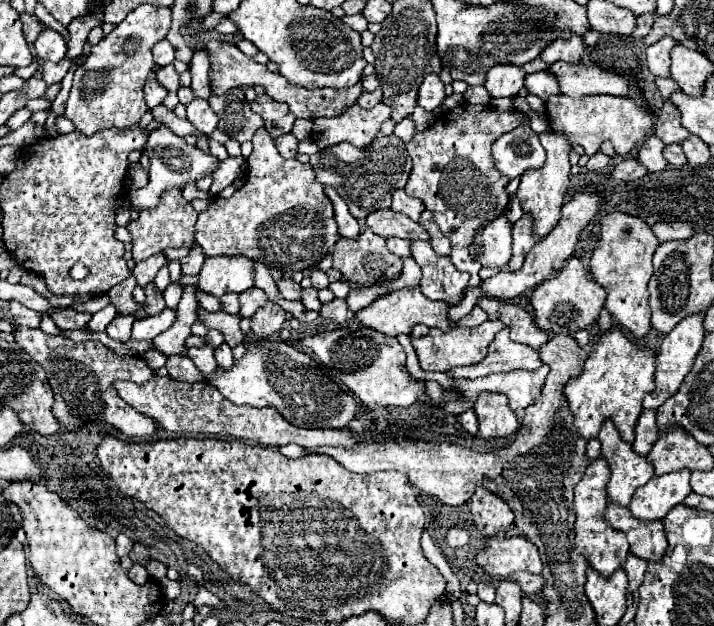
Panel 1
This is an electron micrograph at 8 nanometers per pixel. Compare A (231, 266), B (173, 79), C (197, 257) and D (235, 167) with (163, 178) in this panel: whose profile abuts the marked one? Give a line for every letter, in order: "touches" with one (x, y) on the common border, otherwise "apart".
A: apart
B: apart
C: apart
D: touches (217, 168)

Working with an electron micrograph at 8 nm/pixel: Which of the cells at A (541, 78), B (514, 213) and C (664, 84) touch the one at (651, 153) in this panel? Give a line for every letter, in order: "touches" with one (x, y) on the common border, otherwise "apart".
A: apart
B: apart
C: apart

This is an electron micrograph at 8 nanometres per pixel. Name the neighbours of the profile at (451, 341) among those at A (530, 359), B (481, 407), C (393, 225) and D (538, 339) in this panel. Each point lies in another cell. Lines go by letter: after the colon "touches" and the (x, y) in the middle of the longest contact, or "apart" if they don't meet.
A: touches (482, 359)
B: apart
C: apart
D: touches (498, 319)

